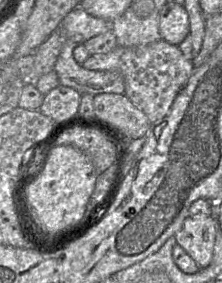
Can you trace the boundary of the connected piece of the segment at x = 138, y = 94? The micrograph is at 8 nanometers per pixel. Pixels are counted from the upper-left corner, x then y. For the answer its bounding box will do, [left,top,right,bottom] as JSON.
[82,39,195,124]

